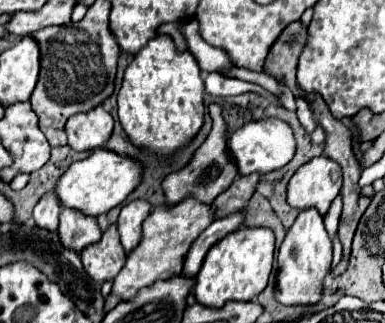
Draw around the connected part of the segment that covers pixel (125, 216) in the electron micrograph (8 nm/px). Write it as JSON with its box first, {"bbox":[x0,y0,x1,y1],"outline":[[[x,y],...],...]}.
{"bbox":[118,201,152,253],"outline":[[[130,201],[122,207],[118,217],[118,231],[126,253],[140,243],[142,221],[150,215],[150,211],[152,211],[152,205],[146,205],[146,201]]]}

